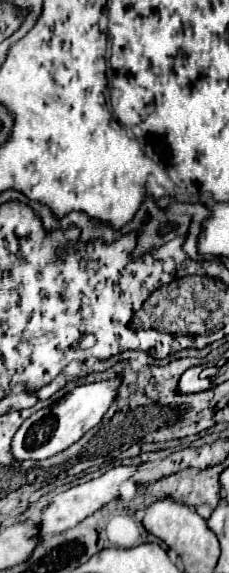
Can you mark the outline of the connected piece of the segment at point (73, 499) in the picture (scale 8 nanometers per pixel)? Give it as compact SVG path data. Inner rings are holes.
M114 467L114 469L106 471L104 475L100 475L98 479L92 479L84 485L76 485L76 487L70 487L68 491L64 491L64 493L54 495L48 509L44 509L40 513L40 525L42 525L40 537L44 539L44 537L58 535L58 533L74 527L74 525L78 525L82 519L90 517L92 513L96 513L100 507L104 507L106 503L110 503L112 499L116 499L120 495L120 491L118 491L120 483L130 479L134 473L136 473L136 467Z

